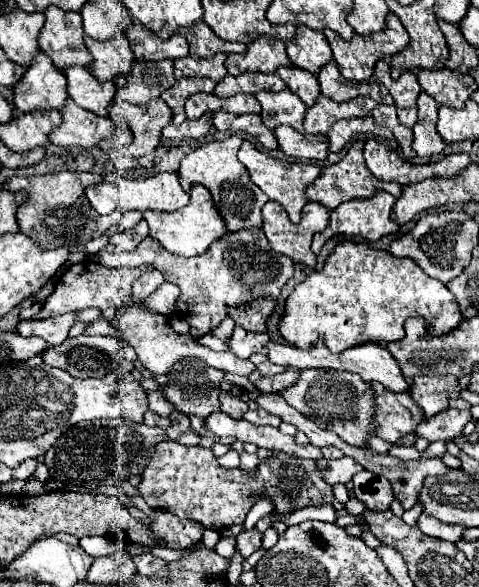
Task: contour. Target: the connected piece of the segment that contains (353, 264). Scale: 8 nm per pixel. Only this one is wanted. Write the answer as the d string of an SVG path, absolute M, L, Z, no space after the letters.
M343 240L343 242L339 242L339 244L335 246L335 250L329 254L329 258L325 260L323 270L317 272L317 274L309 274L309 276L307 276L301 284L297 284L295 290L289 294L289 298L285 300L285 312L283 312L281 320L279 320L279 334L281 334L283 340L287 340L289 344L293 344L293 346L297 346L297 348L303 348L303 350L311 348L311 344L321 338L321 340L327 344L327 348L329 348L331 352L339 354L339 352L343 352L343 350L347 350L347 348L353 348L353 346L359 346L359 344L363 344L363 342L387 344L387 342L393 342L393 340L401 340L401 338L405 336L405 330L403 330L405 320L407 320L407 318L415 318L415 316L423 316L423 318L431 324L433 334L445 334L445 332L457 328L459 322L461 322L461 312L459 312L459 306L457 306L455 296L447 290L447 286L445 286L443 282L439 282L439 280L427 276L411 258L395 258L395 256L391 256L391 252L387 252L387 250L373 250L373 248L371 248L369 244L365 244L365 242Z

